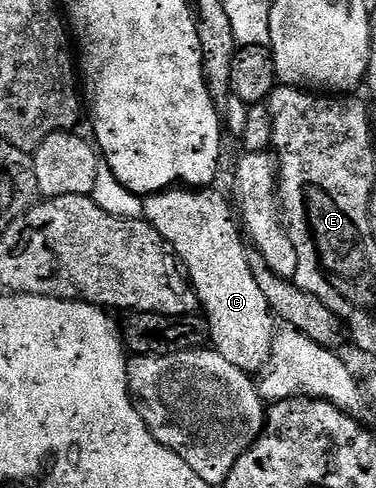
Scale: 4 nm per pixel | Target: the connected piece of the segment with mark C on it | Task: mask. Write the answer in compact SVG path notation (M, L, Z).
M174 187L163 193L148 194L144 198L143 217L177 252L178 262L184 265L193 282L193 289L201 298L203 316L209 322L212 348L223 355L227 363L256 375L269 362L275 314L259 283L255 283L255 275L251 275L250 250L234 206L228 196L225 198L215 190L213 187Z

